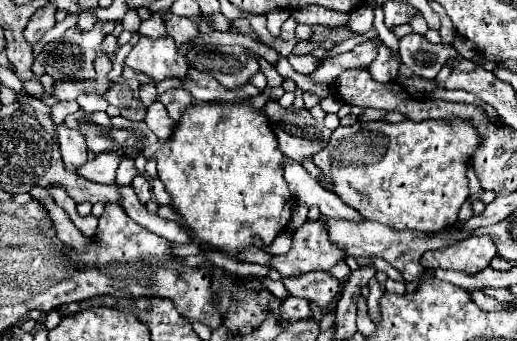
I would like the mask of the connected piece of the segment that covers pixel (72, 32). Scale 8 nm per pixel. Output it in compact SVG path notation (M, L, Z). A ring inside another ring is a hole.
M100 24L88 32L72 26L62 36L62 42L50 42L44 46L38 54L38 62L44 64L54 80L94 80L98 78L94 72L96 44L100 46L104 36Z

